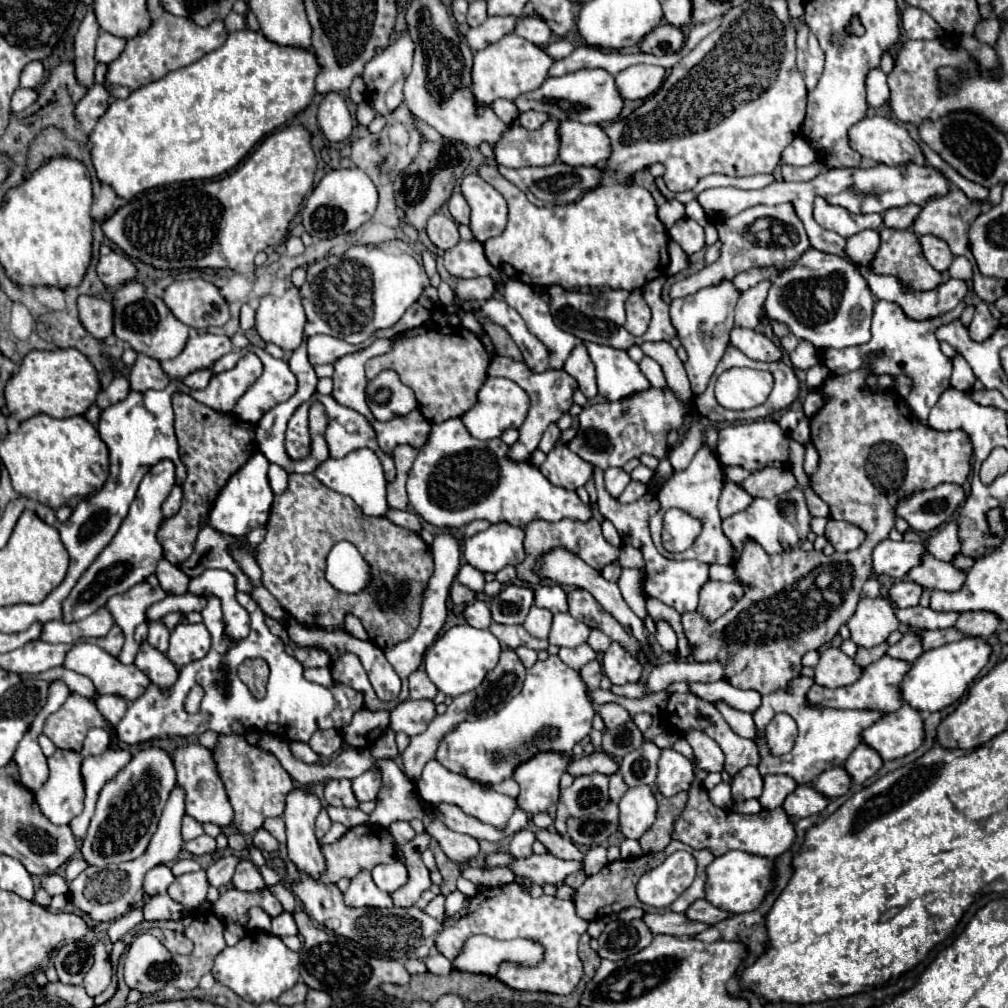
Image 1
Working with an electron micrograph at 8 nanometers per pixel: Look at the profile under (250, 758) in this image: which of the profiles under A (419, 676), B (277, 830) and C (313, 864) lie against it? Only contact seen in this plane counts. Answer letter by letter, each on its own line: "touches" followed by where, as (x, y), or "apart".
A: apart
B: touches (270, 817)
C: touches (285, 800)

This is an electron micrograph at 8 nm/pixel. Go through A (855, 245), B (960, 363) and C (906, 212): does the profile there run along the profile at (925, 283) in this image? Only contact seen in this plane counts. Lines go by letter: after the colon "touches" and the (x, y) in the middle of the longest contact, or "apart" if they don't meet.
A: touches (878, 248)
B: apart
C: touches (897, 228)

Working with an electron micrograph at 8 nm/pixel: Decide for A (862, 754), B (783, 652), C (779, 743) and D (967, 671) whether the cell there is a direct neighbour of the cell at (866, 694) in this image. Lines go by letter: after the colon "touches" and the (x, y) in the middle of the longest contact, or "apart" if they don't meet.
A: apart
B: apart
C: apart
D: touches (901, 683)

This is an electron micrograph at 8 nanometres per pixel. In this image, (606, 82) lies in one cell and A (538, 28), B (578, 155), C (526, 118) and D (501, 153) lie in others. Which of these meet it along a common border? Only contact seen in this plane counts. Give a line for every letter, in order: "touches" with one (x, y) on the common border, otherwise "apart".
A: apart
B: touches (582, 122)
C: touches (536, 110)
D: touches (555, 118)

